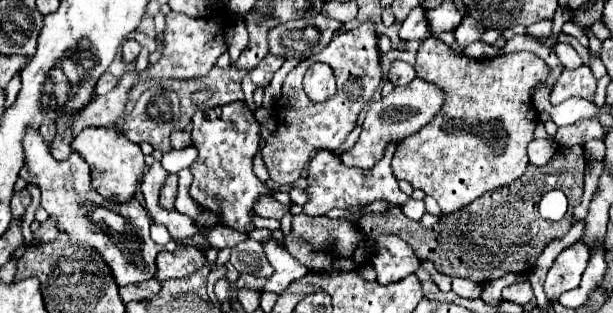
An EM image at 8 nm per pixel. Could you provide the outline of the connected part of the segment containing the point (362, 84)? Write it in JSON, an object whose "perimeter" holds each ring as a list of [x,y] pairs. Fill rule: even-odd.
{"perimeter":[[[366,21],[358,29],[348,31],[344,35],[338,35],[330,41],[330,45],[316,53],[314,57],[302,61],[298,67],[294,67],[284,85],[282,95],[274,105],[274,113],[278,119],[276,129],[272,131],[270,139],[266,139],[266,145],[262,149],[262,161],[268,169],[270,179],[276,185],[292,185],[296,179],[300,179],[302,169],[306,167],[312,151],[338,149],[348,133],[356,127],[356,119],[364,105],[372,101],[374,91],[378,89],[382,81],[380,71],[380,53],[376,47],[376,33],[374,23]],[[312,61],[324,61],[332,67],[336,77],[336,93],[326,99],[324,103],[310,103],[304,89],[302,89],[302,77],[306,69],[312,65]]]}

